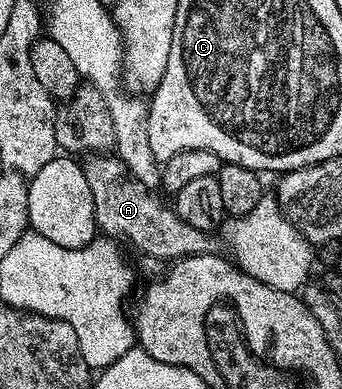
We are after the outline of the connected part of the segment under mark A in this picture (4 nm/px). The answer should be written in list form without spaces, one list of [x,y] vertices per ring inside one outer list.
[[[93,154],[86,160],[89,161],[85,164],[85,184],[89,187],[90,198],[93,199],[93,216],[97,219],[98,226],[105,231],[102,233],[106,237],[118,242],[126,240],[131,247],[141,251],[142,257],[153,256],[162,262],[176,262],[183,256],[202,256],[208,252],[218,251],[216,235],[195,230],[195,226],[187,226],[187,222],[180,220],[172,207],[165,208],[142,180],[136,180],[120,155]]]

